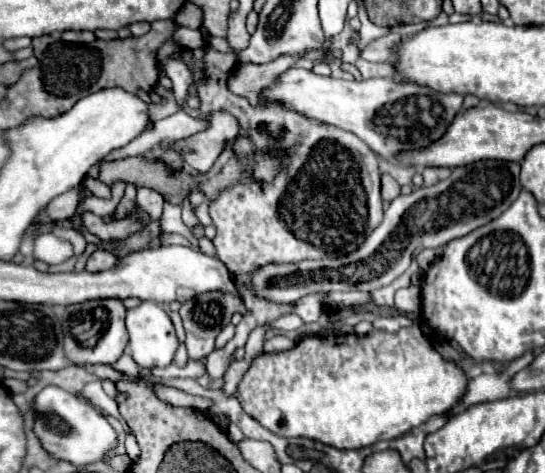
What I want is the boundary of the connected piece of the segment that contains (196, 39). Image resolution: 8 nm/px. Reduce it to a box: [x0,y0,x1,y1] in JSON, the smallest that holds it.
[171,27,203,49]

